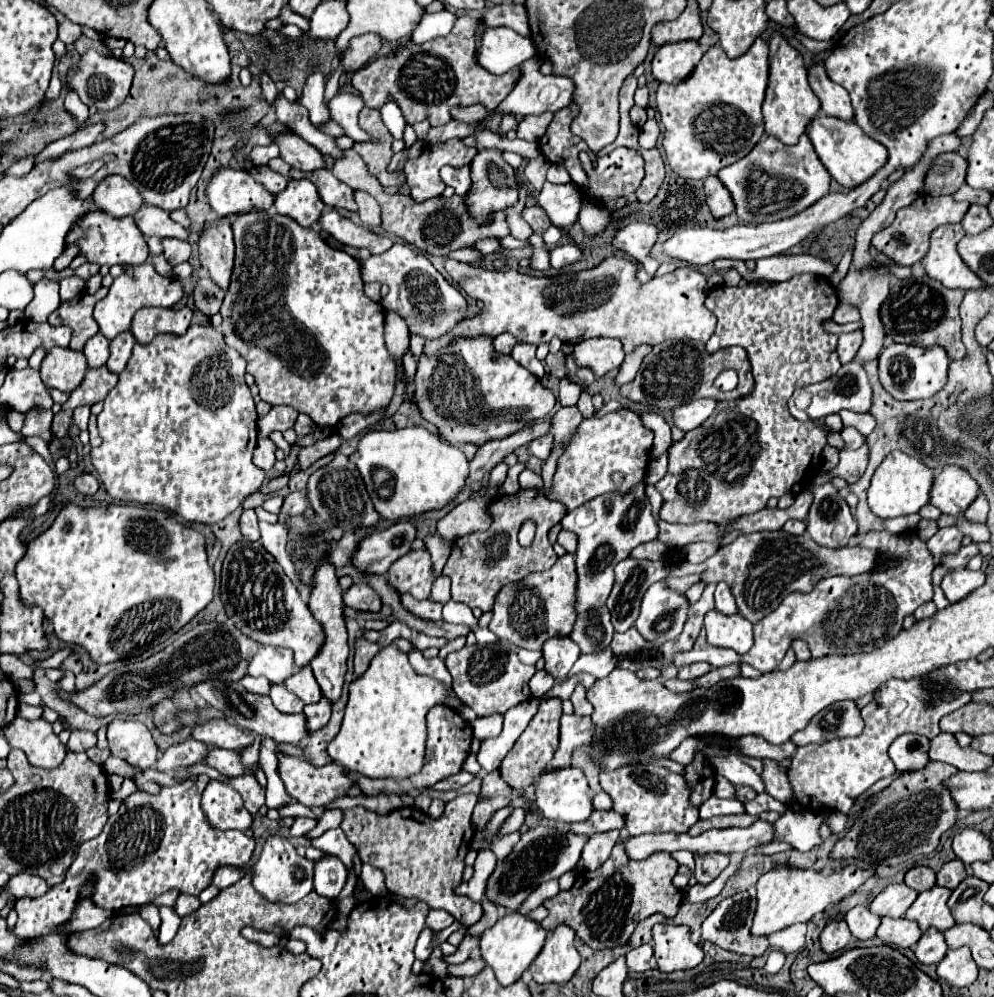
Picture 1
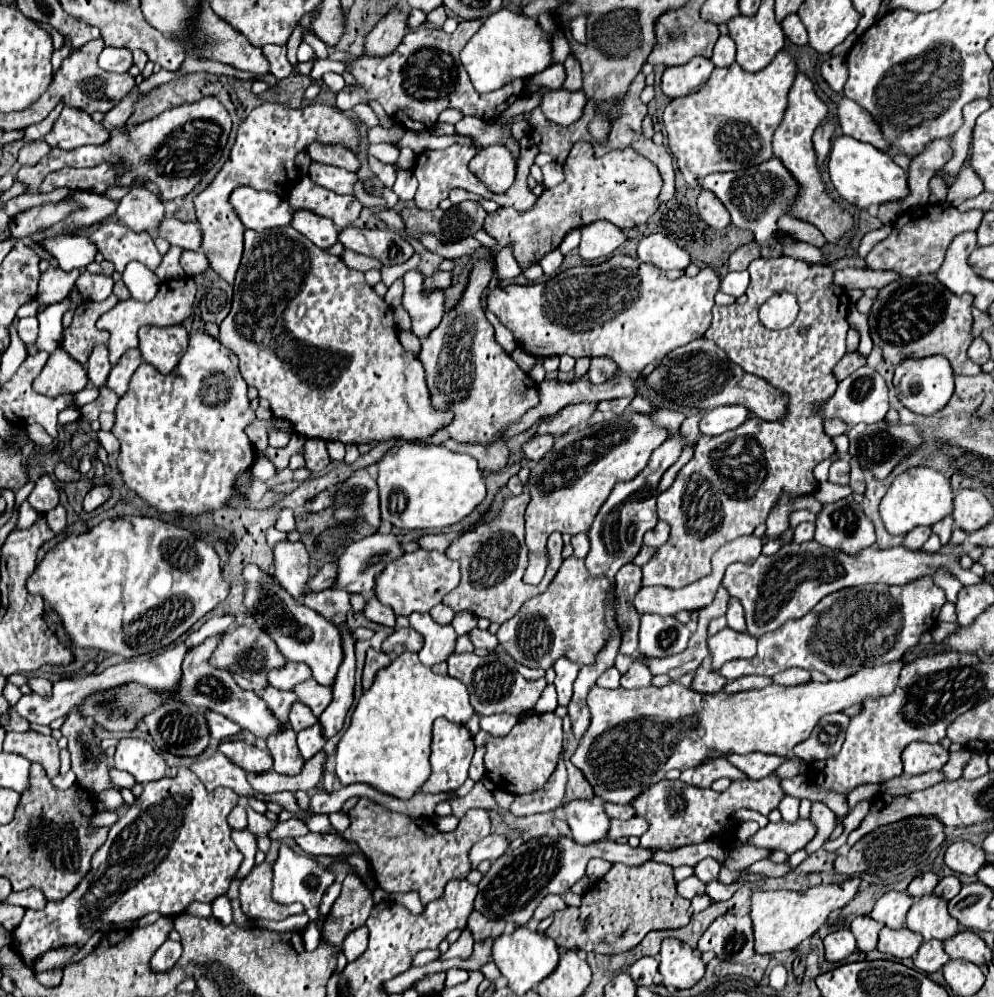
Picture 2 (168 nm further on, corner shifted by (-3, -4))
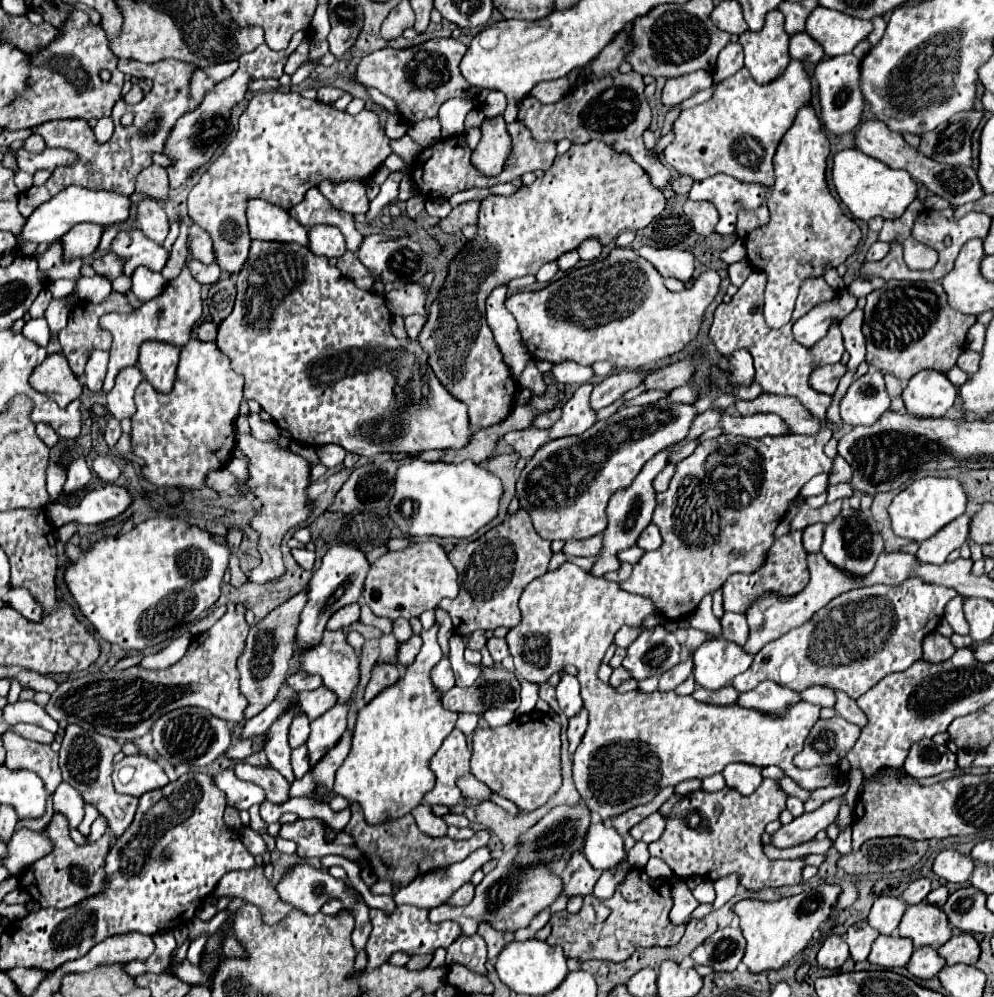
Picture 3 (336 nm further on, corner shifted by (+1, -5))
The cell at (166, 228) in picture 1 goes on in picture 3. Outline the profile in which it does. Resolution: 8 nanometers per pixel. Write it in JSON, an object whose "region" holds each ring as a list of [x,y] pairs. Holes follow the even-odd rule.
{"region":[[[192,224],[188,228],[188,240],[190,240],[190,252],[196,260],[204,262],[204,264],[210,264],[214,262],[214,254],[212,254],[212,240],[210,236],[198,228],[196,224]]]}

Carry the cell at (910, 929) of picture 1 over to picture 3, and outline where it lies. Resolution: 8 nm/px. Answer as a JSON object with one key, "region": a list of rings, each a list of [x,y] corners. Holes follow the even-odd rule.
{"region":[[[880,934],[872,944],[872,952],[868,960],[882,968],[898,968],[908,964],[912,952],[914,952],[914,944],[910,938],[902,938],[898,934],[890,934],[890,936]]]}

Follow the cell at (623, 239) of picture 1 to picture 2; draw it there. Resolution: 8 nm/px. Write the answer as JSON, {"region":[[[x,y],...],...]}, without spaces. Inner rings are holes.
{"region":[[[660,233],[648,235],[640,241],[638,259],[642,259],[644,263],[654,263],[662,271],[686,269],[692,263],[690,253],[686,249],[678,247],[676,243],[672,243],[670,239],[666,239]]]}

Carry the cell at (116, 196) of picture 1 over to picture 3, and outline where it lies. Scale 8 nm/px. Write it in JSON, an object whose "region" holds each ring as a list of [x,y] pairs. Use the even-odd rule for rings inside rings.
{"region":[[[144,198],[136,204],[136,226],[152,242],[162,244],[166,234],[168,234],[170,222],[168,222],[166,212],[162,210],[162,206],[158,202],[154,202],[152,198]]]}

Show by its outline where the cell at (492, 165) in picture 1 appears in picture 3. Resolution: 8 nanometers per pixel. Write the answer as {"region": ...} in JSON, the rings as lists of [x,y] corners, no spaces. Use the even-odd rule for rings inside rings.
{"region":[[[502,116],[486,118],[480,128],[482,140],[472,152],[472,164],[484,176],[498,176],[504,170],[508,156],[512,154],[510,132]]]}

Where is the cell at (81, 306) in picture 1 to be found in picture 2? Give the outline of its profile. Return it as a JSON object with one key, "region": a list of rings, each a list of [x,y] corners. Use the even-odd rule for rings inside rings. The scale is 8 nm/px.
{"region":[[[110,295],[106,301],[102,303],[94,303],[94,301],[84,301],[76,307],[74,311],[74,321],[68,329],[64,329],[64,337],[62,337],[62,349],[72,355],[78,363],[86,365],[92,349],[96,345],[108,343],[110,333],[108,331],[100,331],[96,329],[96,321],[102,313],[110,311],[120,299],[116,295]]]}

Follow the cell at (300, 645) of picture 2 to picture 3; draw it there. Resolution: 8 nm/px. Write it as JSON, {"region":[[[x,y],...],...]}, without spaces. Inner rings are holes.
{"region":[[[324,630],[322,640],[300,652],[298,658],[304,672],[322,676],[324,686],[338,696],[338,702],[352,696],[358,684],[358,656],[342,630]]]}

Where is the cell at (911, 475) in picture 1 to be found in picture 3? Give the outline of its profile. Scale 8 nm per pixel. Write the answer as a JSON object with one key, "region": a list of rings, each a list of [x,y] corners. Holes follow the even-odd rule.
{"region":[[[918,478],[908,488],[904,488],[890,504],[888,516],[896,536],[922,542],[946,526],[950,520],[958,518],[966,510],[966,494],[956,478]]]}

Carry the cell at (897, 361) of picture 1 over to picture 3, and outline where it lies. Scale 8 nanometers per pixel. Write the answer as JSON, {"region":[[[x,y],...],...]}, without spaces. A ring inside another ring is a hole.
{"region":[[[920,370],[908,380],[906,388],[902,390],[902,398],[910,414],[938,418],[944,416],[954,404],[956,386],[942,372]]]}

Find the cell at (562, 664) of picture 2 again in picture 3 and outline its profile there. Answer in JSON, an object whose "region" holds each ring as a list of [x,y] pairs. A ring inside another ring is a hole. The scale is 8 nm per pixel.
{"region":[[[562,672],[560,674],[560,682],[556,684],[556,698],[558,704],[562,708],[562,712],[570,718],[578,712],[578,708],[582,708],[582,698],[580,698],[580,684],[576,680],[576,676]]]}

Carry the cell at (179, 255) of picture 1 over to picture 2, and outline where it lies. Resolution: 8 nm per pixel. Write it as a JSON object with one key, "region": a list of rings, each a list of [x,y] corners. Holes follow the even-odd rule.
{"region":[[[184,251],[180,263],[182,263],[186,275],[190,275],[190,277],[206,273],[210,269],[210,263],[206,261],[206,255],[200,253],[200,251]]]}

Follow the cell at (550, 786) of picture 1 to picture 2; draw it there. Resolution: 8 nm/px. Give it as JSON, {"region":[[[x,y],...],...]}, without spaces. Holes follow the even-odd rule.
{"region":[[[572,801],[564,805],[568,825],[574,833],[574,839],[582,845],[598,843],[606,839],[606,831],[610,827],[610,819],[604,813],[602,805],[594,805],[588,801]]]}

